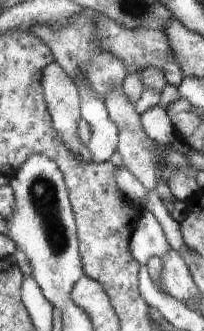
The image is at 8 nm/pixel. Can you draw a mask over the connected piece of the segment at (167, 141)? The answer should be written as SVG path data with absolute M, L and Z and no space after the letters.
M157 105L140 116L143 132L159 146L169 146L176 141L175 131L172 127L166 109Z

